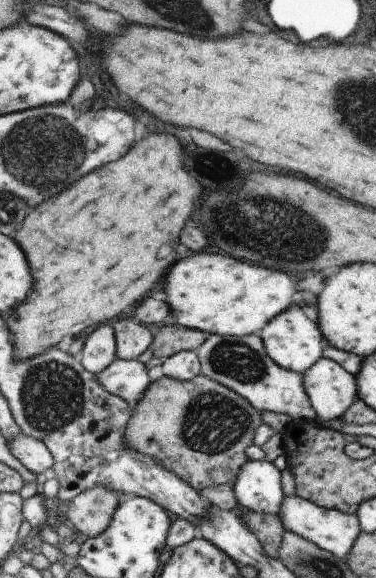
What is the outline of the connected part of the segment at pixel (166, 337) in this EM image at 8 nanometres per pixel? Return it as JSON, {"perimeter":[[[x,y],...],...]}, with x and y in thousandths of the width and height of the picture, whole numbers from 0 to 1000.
{"perimeter":[[[436,562],[412,578],[412,588],[402,595],[407,616],[439,623],[484,607],[521,607],[548,592],[548,578],[527,569],[492,564]]]}

